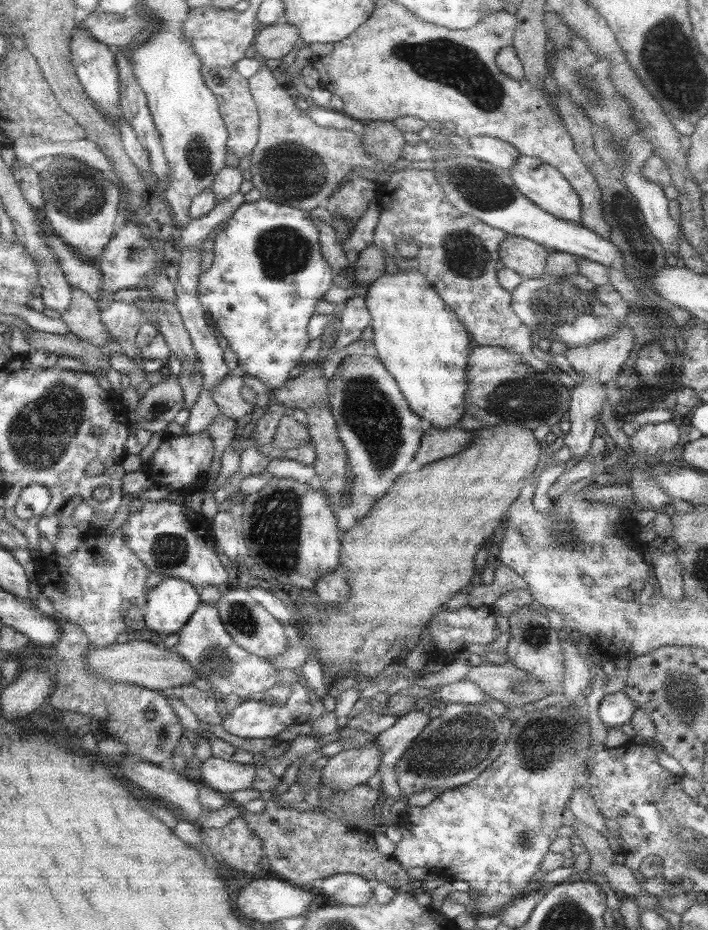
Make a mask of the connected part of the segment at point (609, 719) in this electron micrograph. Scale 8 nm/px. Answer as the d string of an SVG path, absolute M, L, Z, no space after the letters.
M622 690L604 696L598 706L598 713L606 726L621 727L630 722L636 708L634 701Z

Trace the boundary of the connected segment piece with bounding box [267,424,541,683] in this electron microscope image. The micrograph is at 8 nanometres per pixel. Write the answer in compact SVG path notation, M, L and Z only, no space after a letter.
M500 424L480 432L472 430L472 433L478 436L474 438L472 448L436 464L424 465L420 472L402 473L384 497L376 499L366 518L355 521L350 530L342 532L340 571L350 586L350 596L342 604L342 610L340 606L322 606L312 594L292 592L300 598L287 601L295 602L300 608L298 622L304 628L304 634L300 634L298 644L288 645L282 654L267 660L276 670L299 671L310 656L316 656L331 683L347 675L355 675L358 679L376 677L399 658L408 656L420 642L420 634L429 625L432 616L443 608L446 600L476 580L474 561L478 548L494 532L498 522L502 524L526 477L534 472L541 451L540 442L534 434L522 426Z

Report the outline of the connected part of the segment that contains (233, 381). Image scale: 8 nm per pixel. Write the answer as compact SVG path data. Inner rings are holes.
M244 367L230 369L226 378L212 388L212 401L216 402L221 414L232 421L246 420L253 413L253 405L244 400L241 388L244 386Z

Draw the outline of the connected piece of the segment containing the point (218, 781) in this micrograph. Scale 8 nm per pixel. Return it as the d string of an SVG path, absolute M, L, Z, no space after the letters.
M208 758L200 768L200 783L222 794L250 789L256 780L256 768L250 764Z

